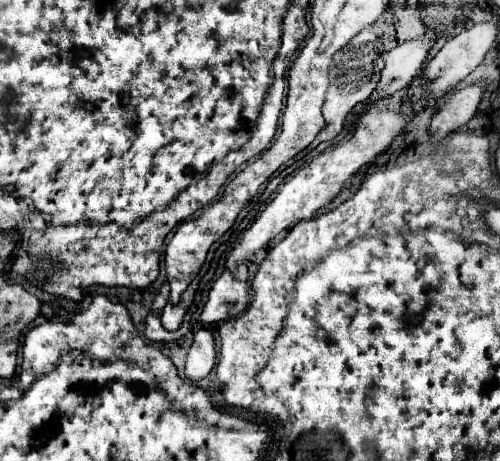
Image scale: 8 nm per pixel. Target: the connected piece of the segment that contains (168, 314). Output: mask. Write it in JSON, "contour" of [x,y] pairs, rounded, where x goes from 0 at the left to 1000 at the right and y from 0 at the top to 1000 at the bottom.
{"contour":[[[360,653],[356,662],[332,662],[324,670],[324,705],[336,714],[336,718],[352,718],[360,705],[364,705],[364,692],[376,675],[376,662],[368,653]]]}

